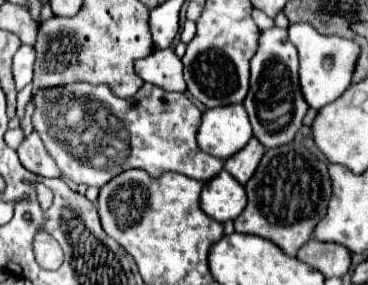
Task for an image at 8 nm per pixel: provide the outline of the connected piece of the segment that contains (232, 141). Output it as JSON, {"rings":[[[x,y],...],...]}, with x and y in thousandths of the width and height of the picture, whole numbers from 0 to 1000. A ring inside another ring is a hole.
{"rings":[[[658,365],[565,379],[538,449],[538,512],[560,540],[620,561],[685,484],[685,442]]]}

